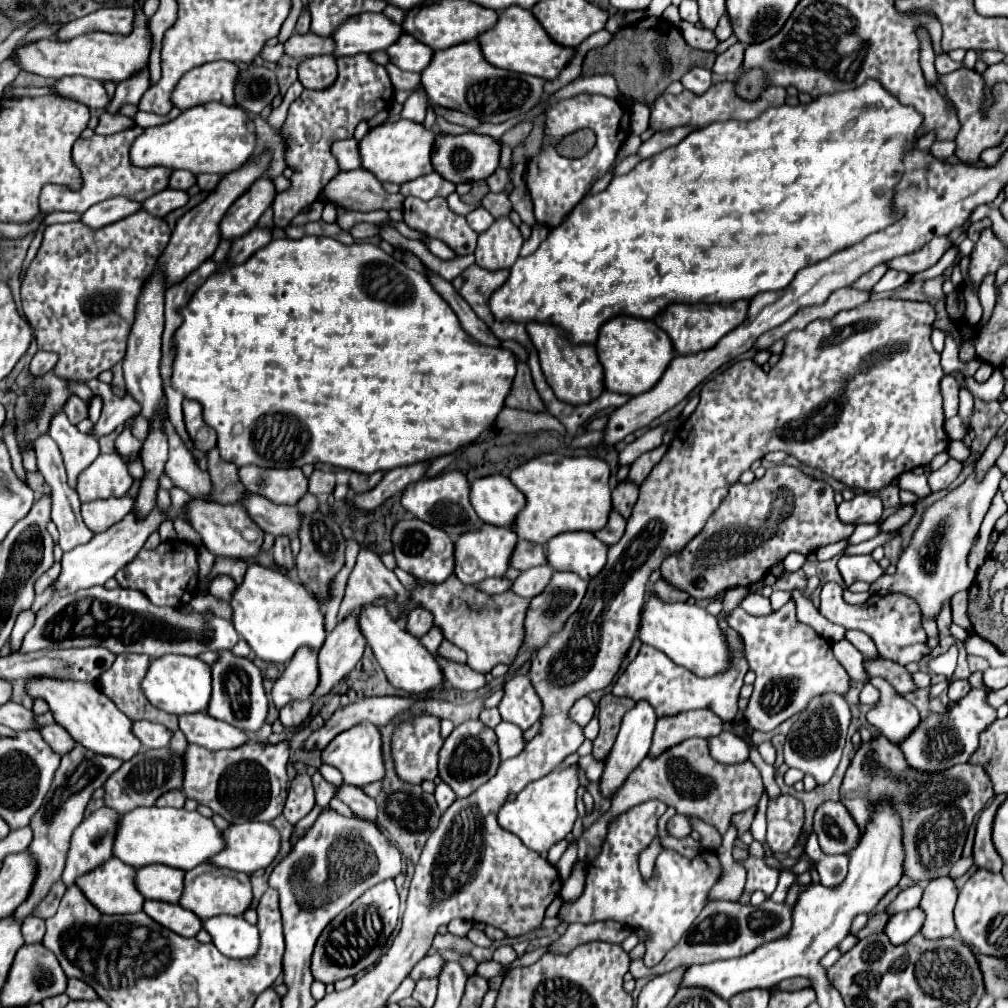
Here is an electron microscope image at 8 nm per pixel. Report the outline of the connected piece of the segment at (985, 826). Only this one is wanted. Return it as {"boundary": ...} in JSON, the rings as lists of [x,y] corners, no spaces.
{"boundary":[[[999,794],[997,800],[981,812],[979,822],[977,822],[977,834],[975,834],[975,844],[973,844],[973,862],[975,868],[985,868],[989,872],[1001,872],[1001,858],[995,854],[995,846],[991,844],[991,820],[995,816],[995,808],[1005,800],[1005,794]]]}

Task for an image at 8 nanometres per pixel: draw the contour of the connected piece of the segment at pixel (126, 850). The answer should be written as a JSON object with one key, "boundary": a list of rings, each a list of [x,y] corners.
{"boundary":[[[141,806],[123,814],[117,822],[113,842],[113,856],[133,868],[165,864],[173,868],[191,870],[197,864],[207,862],[219,850],[223,850],[223,838],[221,830],[215,828],[211,818],[205,818],[199,812],[187,812],[183,808],[175,810],[159,806]]]}

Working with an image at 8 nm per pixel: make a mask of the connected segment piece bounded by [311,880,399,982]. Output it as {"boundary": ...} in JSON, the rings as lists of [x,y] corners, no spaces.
{"boundary":[[[385,880],[367,890],[359,900],[355,900],[355,904],[337,914],[321,932],[311,960],[313,978],[319,982],[337,982],[373,966],[379,960],[381,950],[397,924],[397,916],[399,896],[393,880]]]}

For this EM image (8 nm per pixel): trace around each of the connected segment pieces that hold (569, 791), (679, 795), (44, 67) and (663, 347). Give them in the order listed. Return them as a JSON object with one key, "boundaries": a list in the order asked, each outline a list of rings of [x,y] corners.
{"boundaries":[[[[571,764],[567,768],[555,770],[541,780],[527,784],[511,802],[505,802],[497,814],[497,822],[507,832],[513,832],[521,838],[521,842],[535,852],[547,852],[555,842],[563,840],[577,818],[575,798],[579,788],[579,764]]],[[[687,738],[681,744],[663,750],[659,756],[645,756],[639,762],[639,768],[635,768],[625,778],[621,788],[613,794],[611,810],[605,816],[601,816],[593,826],[589,826],[579,838],[579,860],[591,862],[591,858],[599,854],[599,848],[607,834],[609,820],[641,802],[661,800],[667,806],[673,806],[679,814],[695,814],[709,826],[717,828],[717,832],[723,836],[729,828],[731,816],[757,806],[761,794],[761,774],[751,760],[739,764],[719,764],[711,758],[707,750],[707,740]]],[[[135,8],[135,22],[129,34],[109,34],[109,32],[91,32],[69,42],[57,42],[55,36],[49,36],[37,44],[15,48],[13,56],[19,58],[19,66],[27,72],[39,74],[43,78],[59,80],[63,76],[85,76],[101,82],[123,82],[135,74],[147,70],[149,54],[153,48],[153,34],[149,30],[149,20],[143,14],[143,8]]],[[[615,316],[603,324],[595,346],[599,352],[599,362],[605,368],[605,388],[627,396],[649,392],[661,380],[675,356],[675,348],[667,332],[663,332],[653,320],[633,316]]]]}

